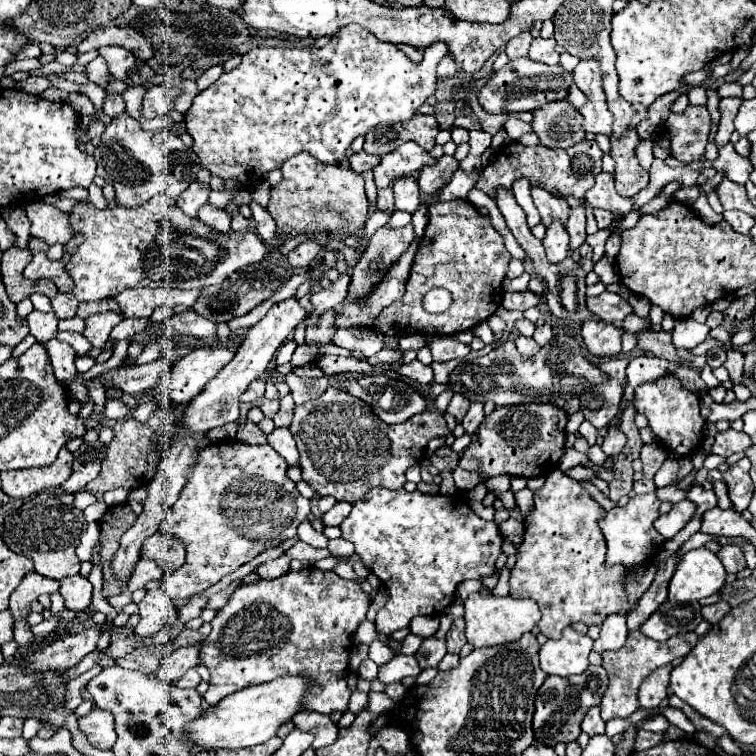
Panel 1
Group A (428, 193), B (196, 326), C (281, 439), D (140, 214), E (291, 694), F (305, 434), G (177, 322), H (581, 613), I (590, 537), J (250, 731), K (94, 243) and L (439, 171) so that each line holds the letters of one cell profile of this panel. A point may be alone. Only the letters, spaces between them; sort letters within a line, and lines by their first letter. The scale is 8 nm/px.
A L
B G
C
D K
E J
F
H I

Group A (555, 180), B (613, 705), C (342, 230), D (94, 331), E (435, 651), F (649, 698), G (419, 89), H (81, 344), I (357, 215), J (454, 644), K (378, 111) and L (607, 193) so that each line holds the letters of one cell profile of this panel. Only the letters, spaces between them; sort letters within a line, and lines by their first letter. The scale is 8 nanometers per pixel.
A
B
C I
D
E
F
G K
H
J
L

